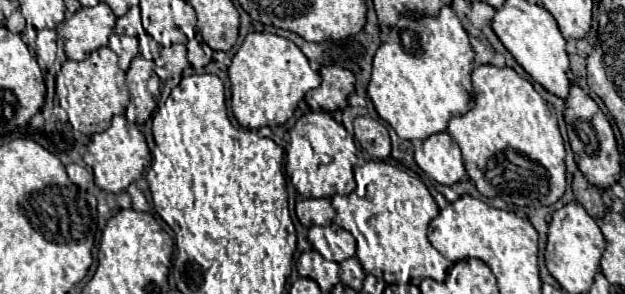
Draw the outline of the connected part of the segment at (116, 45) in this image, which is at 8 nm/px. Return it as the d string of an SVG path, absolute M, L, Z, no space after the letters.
M112 33L108 47L118 55L118 65L124 71L128 71L130 61L138 55L138 39L136 37L130 37L130 35L120 35L118 37L116 33Z

